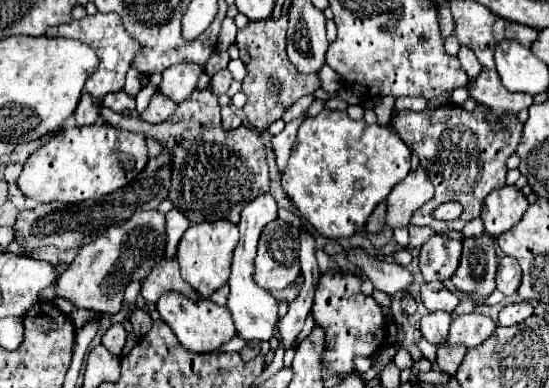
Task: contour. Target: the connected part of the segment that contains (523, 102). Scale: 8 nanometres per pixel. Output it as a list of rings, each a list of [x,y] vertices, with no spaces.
[[[482,69],[476,81],[470,83],[470,95],[478,103],[486,105],[498,117],[508,113],[518,113],[532,105],[532,95],[528,93],[510,93],[494,69]]]

